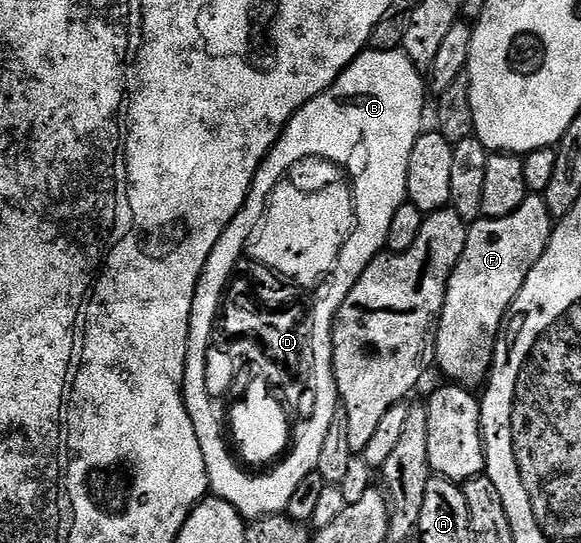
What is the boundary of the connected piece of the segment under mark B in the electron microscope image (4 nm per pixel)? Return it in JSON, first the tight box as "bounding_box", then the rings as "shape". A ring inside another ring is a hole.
{"bounding_box":[183,49,425,521],"shape":[[[364,49],[362,53],[360,53],[355,60],[351,64],[348,65],[340,73],[339,76],[333,81],[333,85],[329,85],[325,88],[323,92],[320,93],[317,97],[313,97],[313,101],[309,101],[308,103],[303,106],[300,111],[297,111],[295,115],[289,120],[287,123],[287,128],[284,129],[283,135],[280,139],[275,142],[273,145],[273,149],[266,155],[263,159],[263,163],[259,166],[259,171],[255,174],[255,180],[253,181],[253,185],[251,186],[251,192],[247,194],[247,200],[245,201],[245,205],[240,209],[237,213],[237,217],[233,217],[233,221],[230,225],[227,226],[225,229],[225,233],[221,233],[221,241],[217,241],[217,245],[213,249],[213,253],[209,253],[209,261],[205,265],[205,269],[201,273],[201,277],[199,278],[199,284],[197,285],[197,289],[195,290],[195,296],[193,297],[193,313],[191,314],[191,332],[189,333],[189,341],[187,342],[187,372],[185,373],[185,377],[183,378],[183,399],[187,403],[187,412],[189,413],[189,417],[193,421],[193,429],[197,429],[197,441],[201,445],[201,453],[205,457],[205,469],[207,470],[207,486],[209,488],[210,494],[214,496],[216,499],[224,499],[225,501],[229,501],[229,505],[233,505],[233,509],[237,509],[240,513],[243,514],[244,520],[247,521],[254,521],[257,519],[264,519],[267,515],[278,515],[280,513],[286,512],[287,506],[289,505],[289,501],[292,500],[293,493],[297,490],[297,485],[304,480],[305,477],[308,477],[309,473],[315,470],[315,466],[317,465],[317,457],[321,457],[321,448],[325,446],[325,436],[329,434],[329,425],[333,425],[333,417],[335,416],[336,411],[340,410],[341,404],[339,401],[339,390],[337,389],[337,385],[335,384],[335,374],[333,373],[333,345],[331,344],[331,330],[333,329],[333,325],[335,324],[335,314],[341,309],[341,305],[345,301],[345,297],[349,297],[349,293],[353,289],[353,285],[359,280],[361,277],[361,273],[365,273],[365,269],[370,265],[372,261],[374,261],[378,255],[386,248],[387,246],[387,238],[389,237],[389,225],[393,222],[393,213],[397,213],[397,209],[401,209],[401,205],[407,202],[407,178],[409,177],[409,153],[413,153],[413,145],[417,141],[417,137],[419,134],[424,130],[425,124],[423,124],[423,91],[425,95],[425,79],[421,76],[420,68],[415,67],[413,65],[413,61],[409,61],[409,57],[402,49],[398,51],[372,51],[370,49]],[[237,251],[251,251],[255,257],[259,257],[259,259],[263,259],[263,261],[267,261],[269,265],[273,265],[273,267],[277,267],[277,269],[281,269],[283,273],[287,273],[287,275],[291,275],[291,277],[295,277],[295,279],[299,279],[301,283],[305,283],[305,285],[311,285],[311,283],[317,283],[317,285],[323,285],[323,289],[321,289],[321,293],[319,293],[319,301],[317,301],[317,311],[315,311],[315,371],[317,371],[317,385],[319,385],[319,389],[317,389],[317,407],[315,407],[315,415],[313,415],[313,419],[311,421],[303,421],[301,417],[299,417],[299,407],[301,407],[301,403],[275,403],[277,401],[277,383],[259,383],[259,353],[245,353],[245,349],[241,349],[241,347],[229,347],[229,345],[217,345],[217,343],[211,343],[211,341],[207,341],[207,335],[209,335],[209,325],[211,325],[211,321],[213,321],[213,315],[215,315],[215,305],[217,305],[217,299],[219,299],[219,291],[221,291],[221,285],[225,283],[225,277],[227,277],[227,273],[229,273],[229,267],[233,265],[233,253],[237,253]],[[205,347],[215,347],[215,349],[221,349],[225,355],[227,355],[227,359],[229,359],[229,365],[223,365],[223,367],[229,367],[229,383],[227,383],[227,387],[223,389],[223,391],[219,391],[219,393],[207,393],[205,391],[205,379],[203,379],[203,353],[205,353]],[[243,471],[271,471],[268,475],[246,475]]]}

